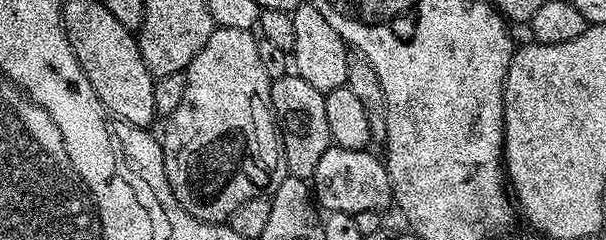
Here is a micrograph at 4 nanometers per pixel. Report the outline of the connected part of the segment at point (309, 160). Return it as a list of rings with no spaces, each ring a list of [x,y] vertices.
[[[290,72],[282,78],[272,79],[271,104],[281,131],[286,171],[295,177],[312,179],[323,152],[329,150],[333,141],[331,128],[327,128],[325,94],[312,84],[307,84],[307,80],[300,78],[296,72]]]

